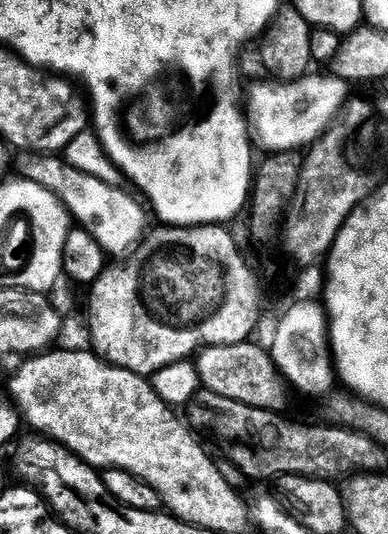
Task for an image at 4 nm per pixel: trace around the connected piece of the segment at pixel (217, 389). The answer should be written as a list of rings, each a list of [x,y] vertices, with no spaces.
[[[247,341],[236,345],[207,346],[199,352],[196,368],[201,386],[222,398],[234,399],[252,409],[269,409],[279,412],[284,401],[283,374],[277,369],[271,354]]]

